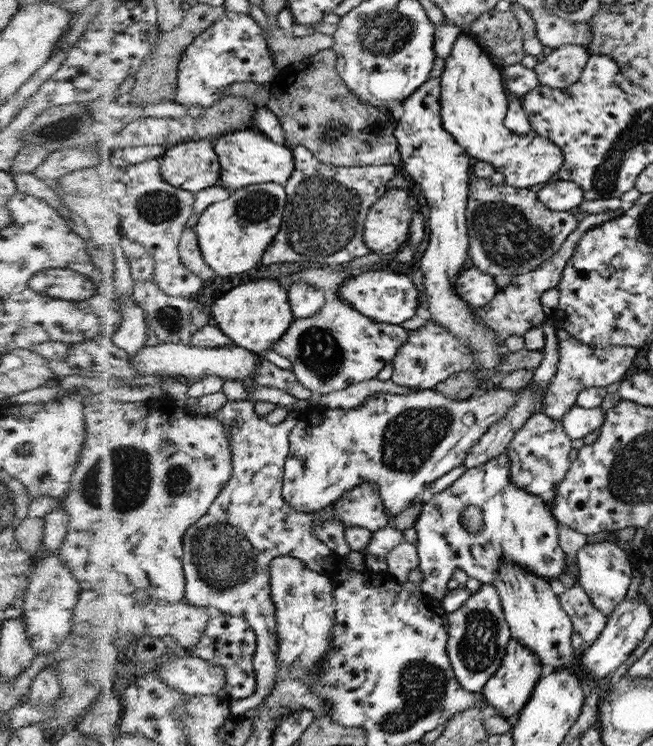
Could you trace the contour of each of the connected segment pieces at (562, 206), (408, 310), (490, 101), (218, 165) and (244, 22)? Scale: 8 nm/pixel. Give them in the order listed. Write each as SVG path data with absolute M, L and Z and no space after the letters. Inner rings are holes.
M560 179L537 192L540 200L553 211L570 211L582 202L582 189L578 183Z
M370 269L368 272L360 272L356 276L350 276L337 291L340 298L350 303L354 310L375 319L378 322L394 323L400 325L416 316L418 304L420 304L420 291L411 277L405 274L394 273L383 269Z
M460 36L455 41L452 51L445 58L445 67L441 76L441 120L444 127L456 141L465 147L472 160L486 161L496 167L496 172L504 174L504 184L508 186L530 189L531 186L538 186L548 182L554 174L560 172L565 162L564 152L556 143L540 136L532 130L528 134L514 134L505 125L504 116L509 112L502 74L494 66L494 62L488 58L488 52L484 54L483 46L478 44L475 38Z
M189 139L168 150L161 159L166 180L182 190L197 194L222 181L223 164L215 140Z
M225 12L220 22L214 23L189 47L180 62L180 76L176 102L187 107L200 105L207 109L226 98L224 90L236 82L273 82L279 73L276 55L266 39L260 21L242 12Z

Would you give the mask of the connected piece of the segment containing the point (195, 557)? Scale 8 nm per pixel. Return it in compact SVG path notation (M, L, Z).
M231 401L230 406L210 414L218 418L228 430L233 439L233 478L220 494L220 497L211 506L210 513L202 518L197 525L185 536L185 571L187 578L187 601L196 606L210 607L215 611L228 613L234 616L243 616L248 623L257 630L259 647L255 656L259 687L254 696L242 698L240 701L230 701L230 708L234 715L246 714L254 708L259 708L272 693L272 689L278 686L278 669L282 669L282 662L278 660L278 616L277 604L273 598L272 564L274 559L281 556L292 555L301 558L312 569L322 574L336 576L340 571L342 557L333 548L328 546L322 538L316 534L317 524L323 524L328 520L340 518L347 528L360 526L372 533L391 526L391 513L381 499L375 483L358 486L353 489L336 506L330 506L326 510L316 513L299 512L285 498L285 473L288 458L292 452L292 440L294 429L301 424L302 411L292 410L289 417L282 424L275 425L267 418L258 414L257 401Z

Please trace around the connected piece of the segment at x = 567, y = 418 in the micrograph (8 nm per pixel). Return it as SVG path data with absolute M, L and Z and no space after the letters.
M575 404L561 418L564 432L571 438L584 438L596 428L602 427L605 424L605 417L608 416L608 411L604 408L582 407Z

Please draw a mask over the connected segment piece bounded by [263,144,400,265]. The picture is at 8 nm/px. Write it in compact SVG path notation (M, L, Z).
M292 145L297 158L297 169L287 182L289 206L285 224L274 245L266 252L263 264L284 262L318 262L345 265L354 258L369 254L364 239L365 218L370 208L386 193L388 182L400 166L360 165L334 166L322 162L307 146Z

